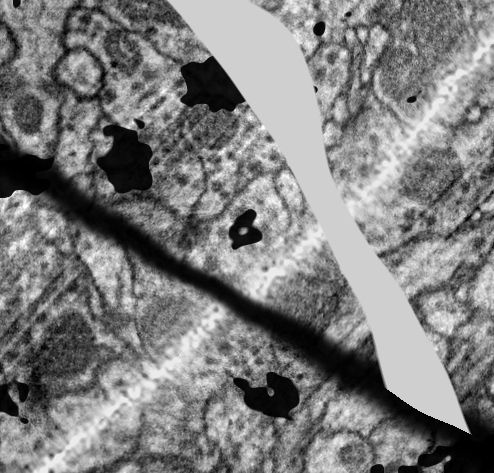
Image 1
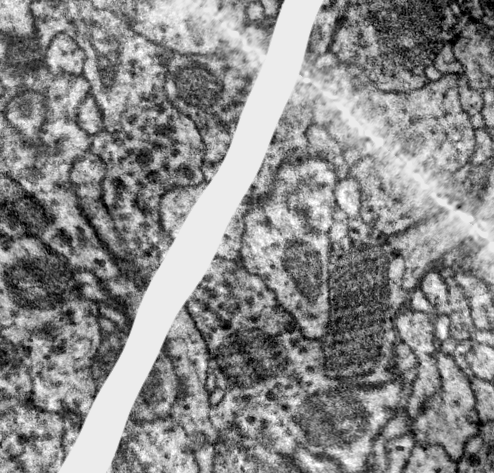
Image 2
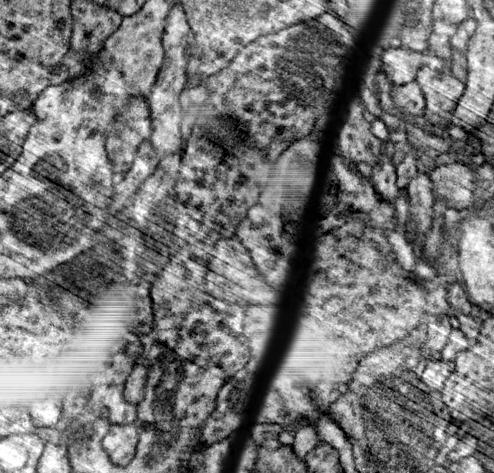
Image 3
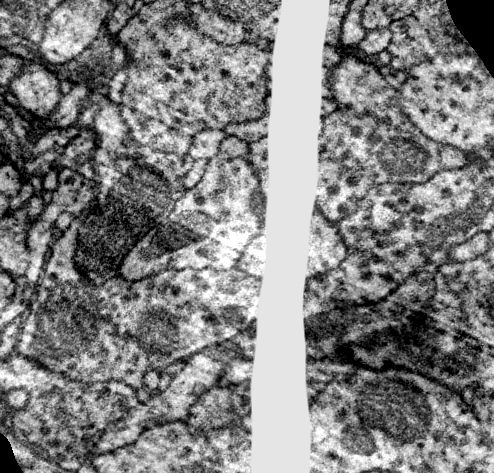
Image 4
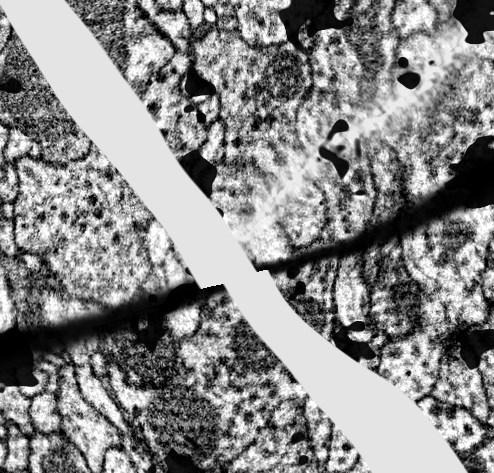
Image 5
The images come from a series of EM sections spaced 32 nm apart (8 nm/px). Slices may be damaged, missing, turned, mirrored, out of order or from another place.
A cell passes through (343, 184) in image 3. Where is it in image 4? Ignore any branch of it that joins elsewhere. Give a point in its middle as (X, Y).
(138, 190)

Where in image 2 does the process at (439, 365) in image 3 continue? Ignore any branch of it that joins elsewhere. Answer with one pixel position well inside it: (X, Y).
(445, 64)

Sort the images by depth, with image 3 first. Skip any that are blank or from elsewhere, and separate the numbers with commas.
3, 4, 5, 2, 1

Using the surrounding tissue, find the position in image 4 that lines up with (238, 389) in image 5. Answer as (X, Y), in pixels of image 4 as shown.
(116, 342)

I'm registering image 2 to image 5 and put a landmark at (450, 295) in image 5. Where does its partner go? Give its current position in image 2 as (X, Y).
(65, 381)

